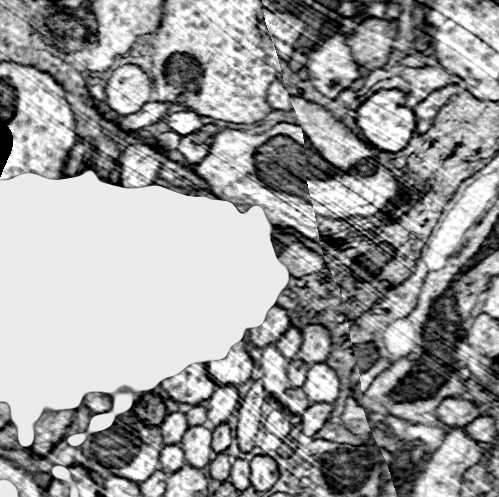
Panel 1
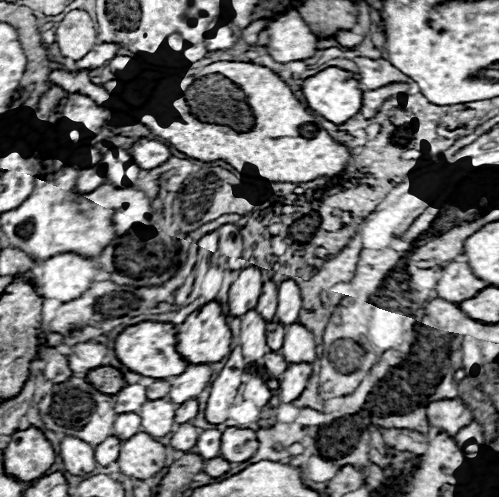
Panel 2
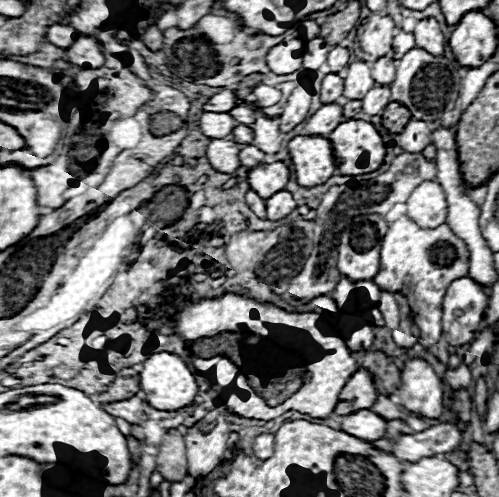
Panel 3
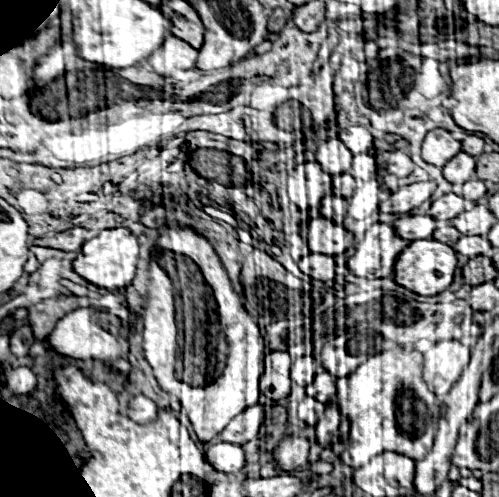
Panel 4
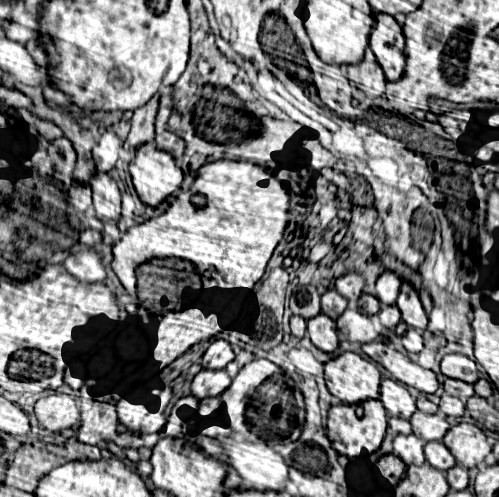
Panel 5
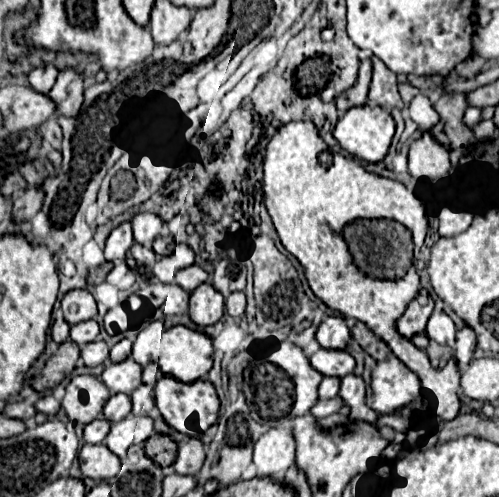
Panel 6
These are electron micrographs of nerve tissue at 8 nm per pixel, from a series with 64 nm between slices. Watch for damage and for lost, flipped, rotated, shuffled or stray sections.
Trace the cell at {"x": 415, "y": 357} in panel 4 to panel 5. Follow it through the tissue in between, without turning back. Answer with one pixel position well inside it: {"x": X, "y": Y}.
{"x": 182, "y": 469}

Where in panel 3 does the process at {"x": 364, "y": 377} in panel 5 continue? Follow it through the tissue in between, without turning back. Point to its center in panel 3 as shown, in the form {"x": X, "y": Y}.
{"x": 313, "y": 158}

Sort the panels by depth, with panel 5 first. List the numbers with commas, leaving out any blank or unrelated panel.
5, 6, 2, 1, 3, 4

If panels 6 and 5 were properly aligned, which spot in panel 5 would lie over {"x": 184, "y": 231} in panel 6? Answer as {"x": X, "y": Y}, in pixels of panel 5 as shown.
{"x": 351, "y": 253}

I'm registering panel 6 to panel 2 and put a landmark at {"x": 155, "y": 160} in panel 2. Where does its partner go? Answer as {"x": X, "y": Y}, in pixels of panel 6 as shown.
{"x": 327, "y": 331}

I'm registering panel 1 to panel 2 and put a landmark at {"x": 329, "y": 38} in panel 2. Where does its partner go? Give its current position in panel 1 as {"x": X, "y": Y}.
{"x": 368, "y": 59}

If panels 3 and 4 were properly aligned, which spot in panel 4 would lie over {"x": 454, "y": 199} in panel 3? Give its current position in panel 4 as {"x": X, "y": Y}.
{"x": 462, "y": 383}

